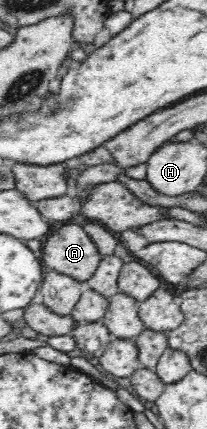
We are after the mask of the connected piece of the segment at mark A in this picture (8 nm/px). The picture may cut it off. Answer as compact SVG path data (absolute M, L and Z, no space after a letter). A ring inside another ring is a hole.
M77 224L62 225L54 234L51 234L43 246L42 262L45 266L55 269L61 274L66 274L71 278L79 279L83 284L95 274L99 266L102 254L98 246L91 239L86 230Z

